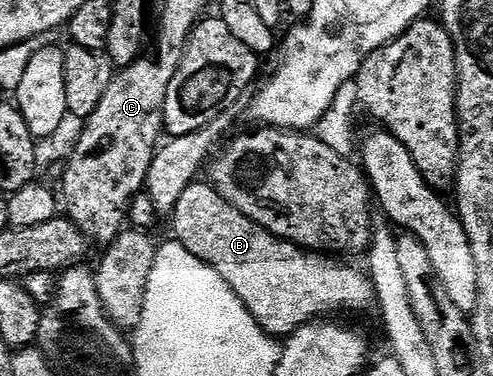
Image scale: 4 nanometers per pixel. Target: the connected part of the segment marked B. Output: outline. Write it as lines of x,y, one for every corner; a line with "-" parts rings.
208,181
191,183
178,197
170,212
175,242
181,243
194,257
210,265
234,289
234,293
246,305
249,313
256,318
258,325
266,334
273,337
287,337
299,327
328,317
331,311
364,311
373,306
376,290
371,278
363,270
351,267
348,263
339,263
336,259
327,259
324,253
316,249
305,249
298,243
290,243
270,233
262,225
250,221
228,199
223,199
216,188

